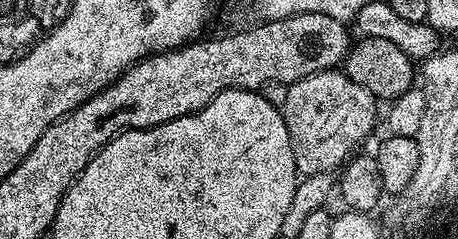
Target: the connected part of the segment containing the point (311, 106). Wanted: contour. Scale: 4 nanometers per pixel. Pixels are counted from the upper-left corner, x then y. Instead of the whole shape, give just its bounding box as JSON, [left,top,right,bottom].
[280,69,376,176]

